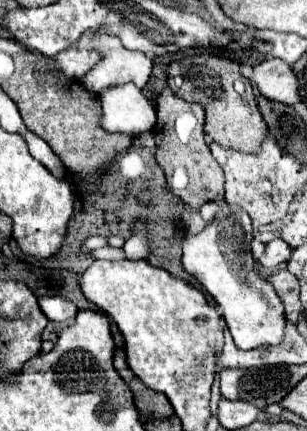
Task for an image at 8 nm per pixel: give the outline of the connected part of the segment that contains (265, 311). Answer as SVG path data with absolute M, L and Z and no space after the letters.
M228 206L228 214L218 214L214 222L198 234L186 234L182 238L182 266L194 276L204 290L216 300L222 316L230 328L230 334L240 350L252 350L266 344L278 344L284 336L284 308L280 298L268 280L262 280L254 270L254 258L250 252L252 224L248 212L240 206Z

